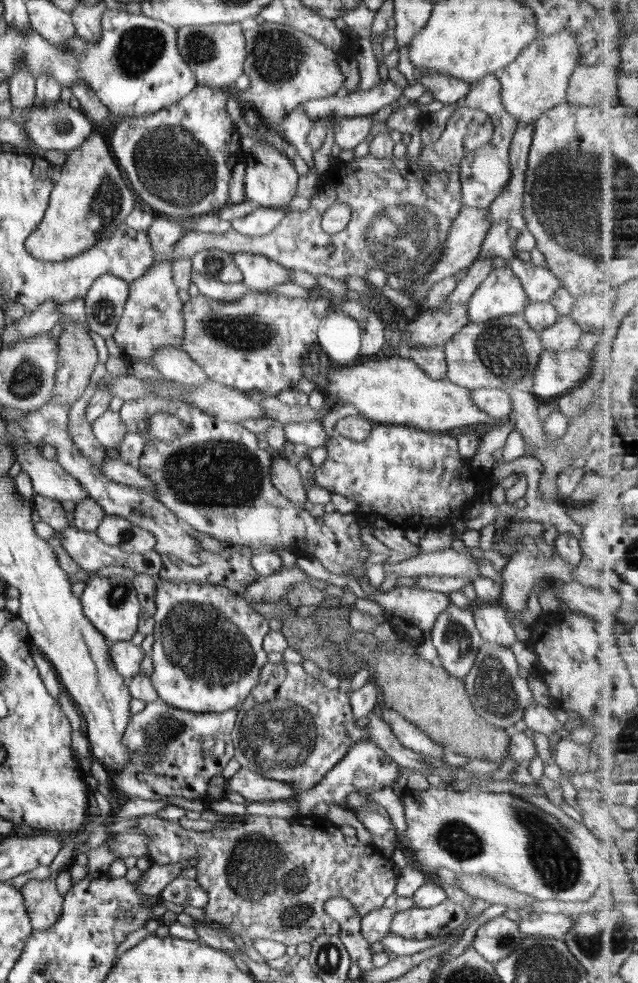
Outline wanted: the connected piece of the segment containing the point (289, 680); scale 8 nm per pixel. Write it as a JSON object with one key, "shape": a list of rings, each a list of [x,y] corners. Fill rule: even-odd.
{"shape":[[[284,661],[266,663],[259,683],[238,708],[236,719],[235,759],[242,768],[249,768],[270,780],[285,782],[296,795],[314,788],[324,775],[349,752],[350,745],[358,741],[371,741],[367,727],[356,725],[349,695],[340,688],[328,689],[318,678],[308,675],[301,664]]]}

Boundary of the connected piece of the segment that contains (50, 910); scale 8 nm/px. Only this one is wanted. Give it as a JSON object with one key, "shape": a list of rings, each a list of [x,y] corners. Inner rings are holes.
{"shape":[[[30,879],[20,892],[33,930],[48,930],[61,917],[64,899],[56,890],[55,880]]]}

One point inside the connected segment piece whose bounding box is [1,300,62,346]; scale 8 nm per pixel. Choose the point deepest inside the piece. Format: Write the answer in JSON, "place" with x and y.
{"place":[44,318]}

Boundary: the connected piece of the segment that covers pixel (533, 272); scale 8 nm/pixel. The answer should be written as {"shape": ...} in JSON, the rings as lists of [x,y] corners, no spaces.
{"shape":[[[515,256],[510,262],[510,267],[521,280],[522,288],[530,301],[549,302],[556,289],[563,286],[551,270],[536,266],[531,261],[524,262]]]}

